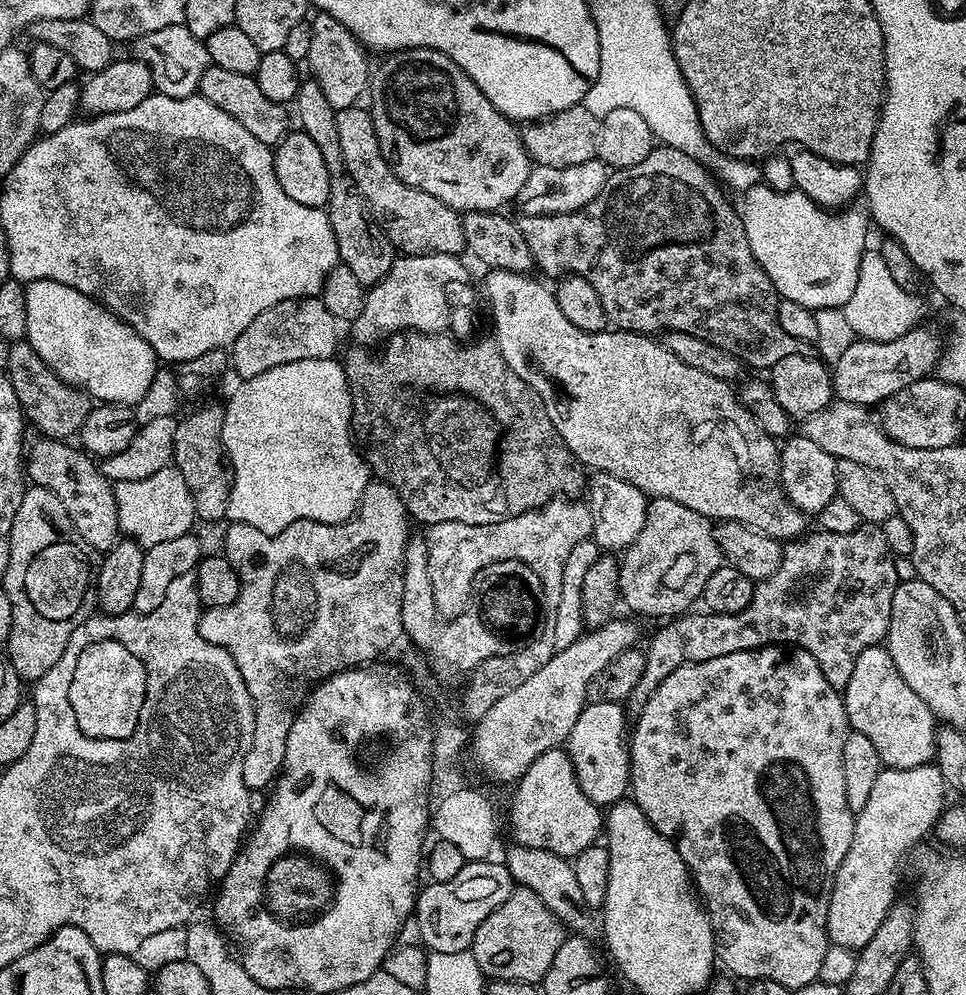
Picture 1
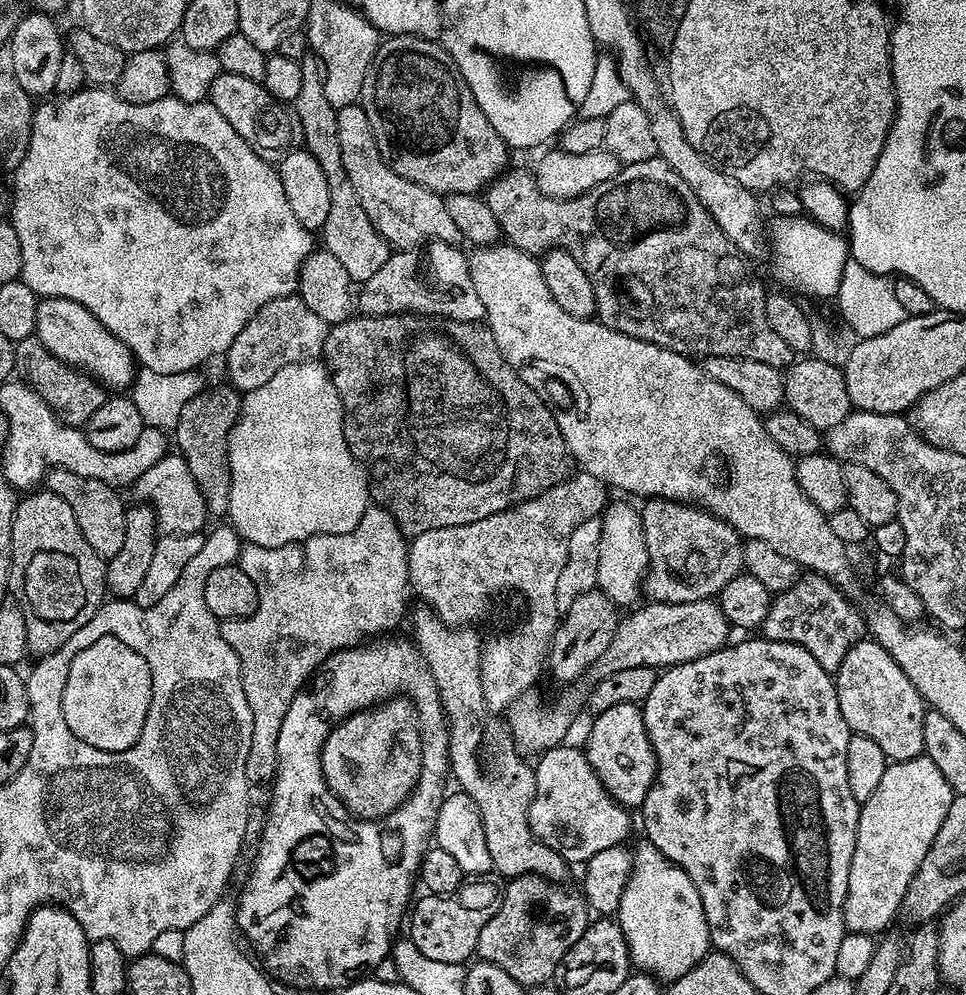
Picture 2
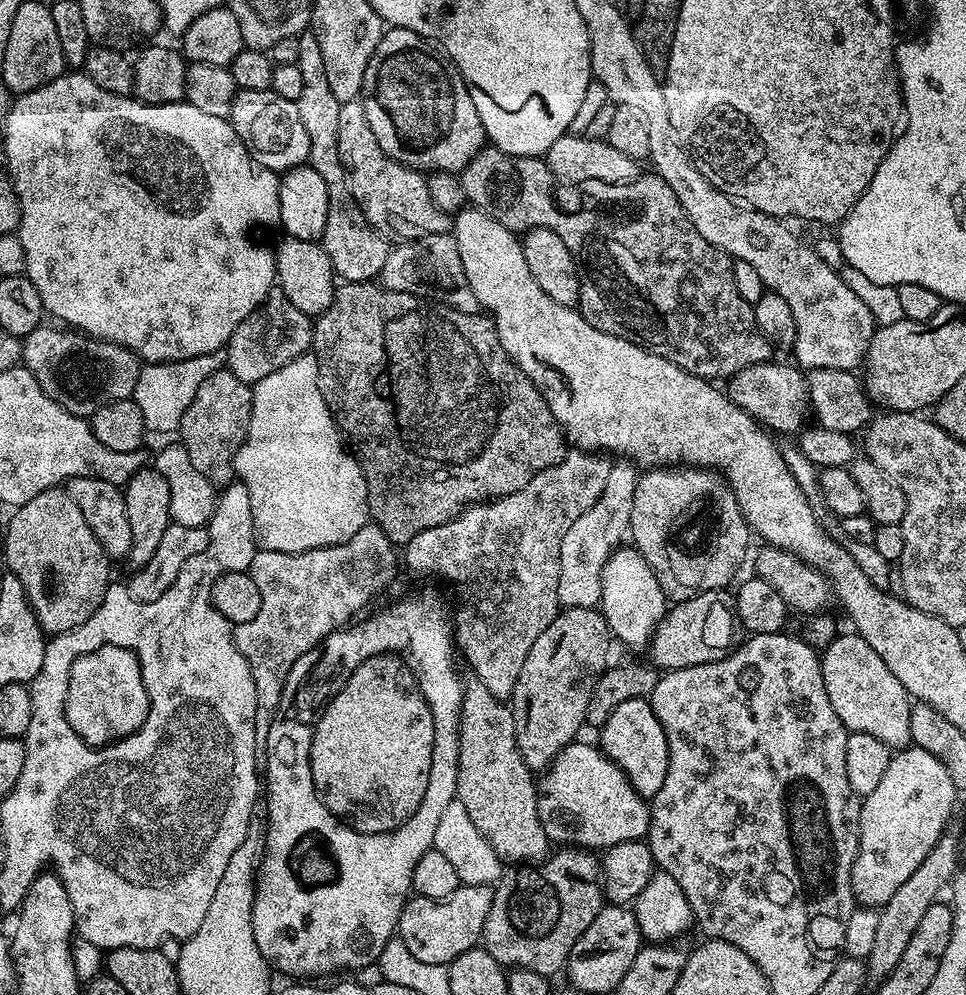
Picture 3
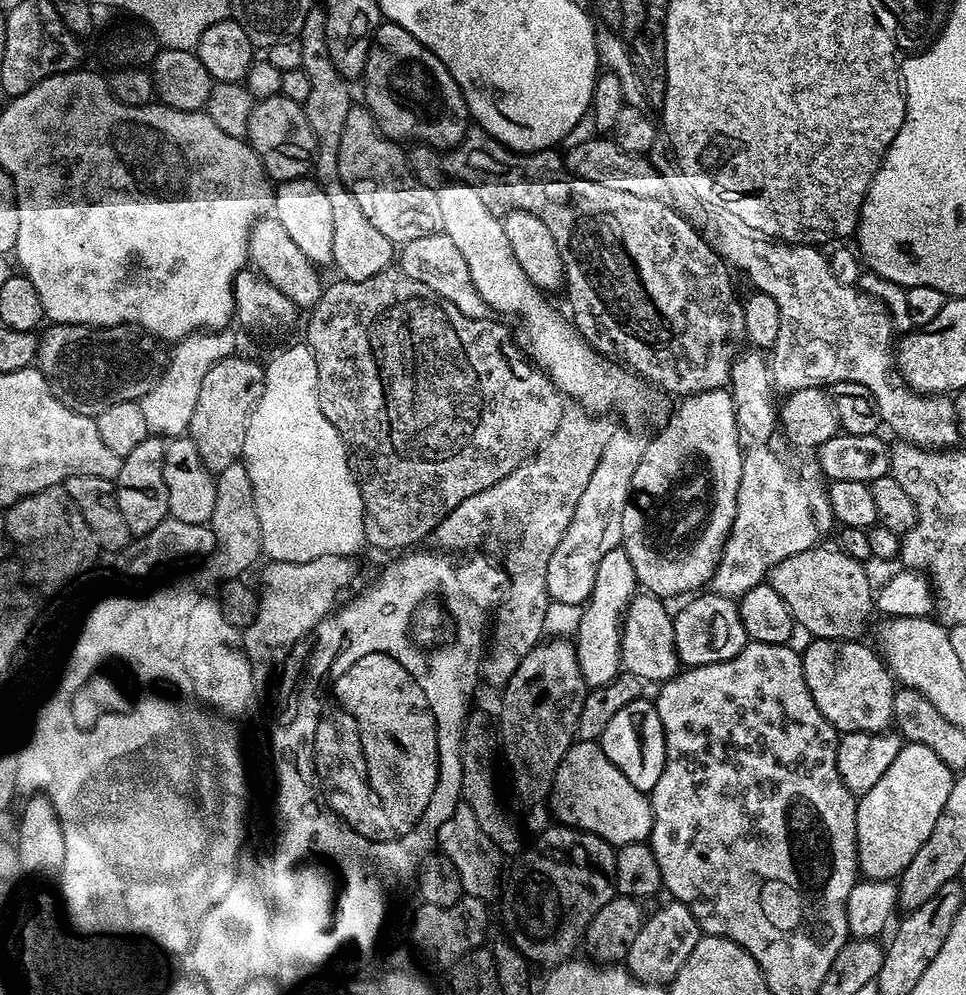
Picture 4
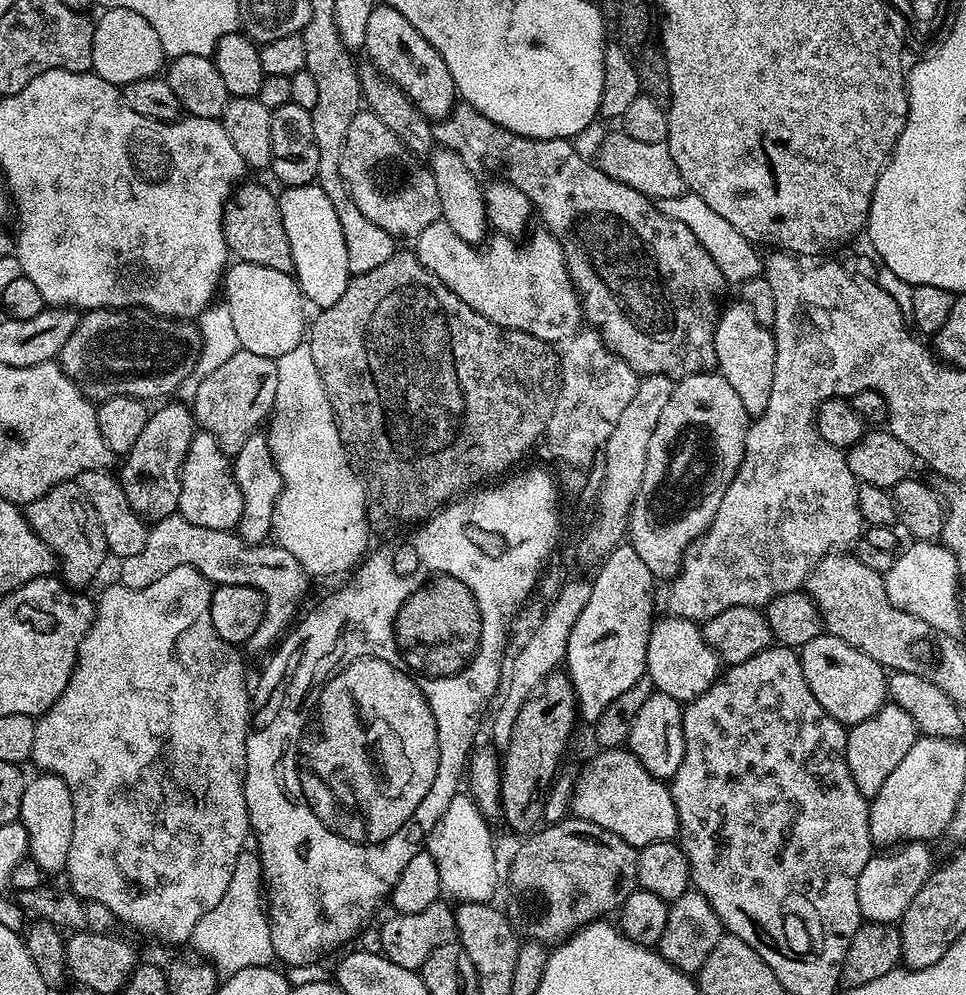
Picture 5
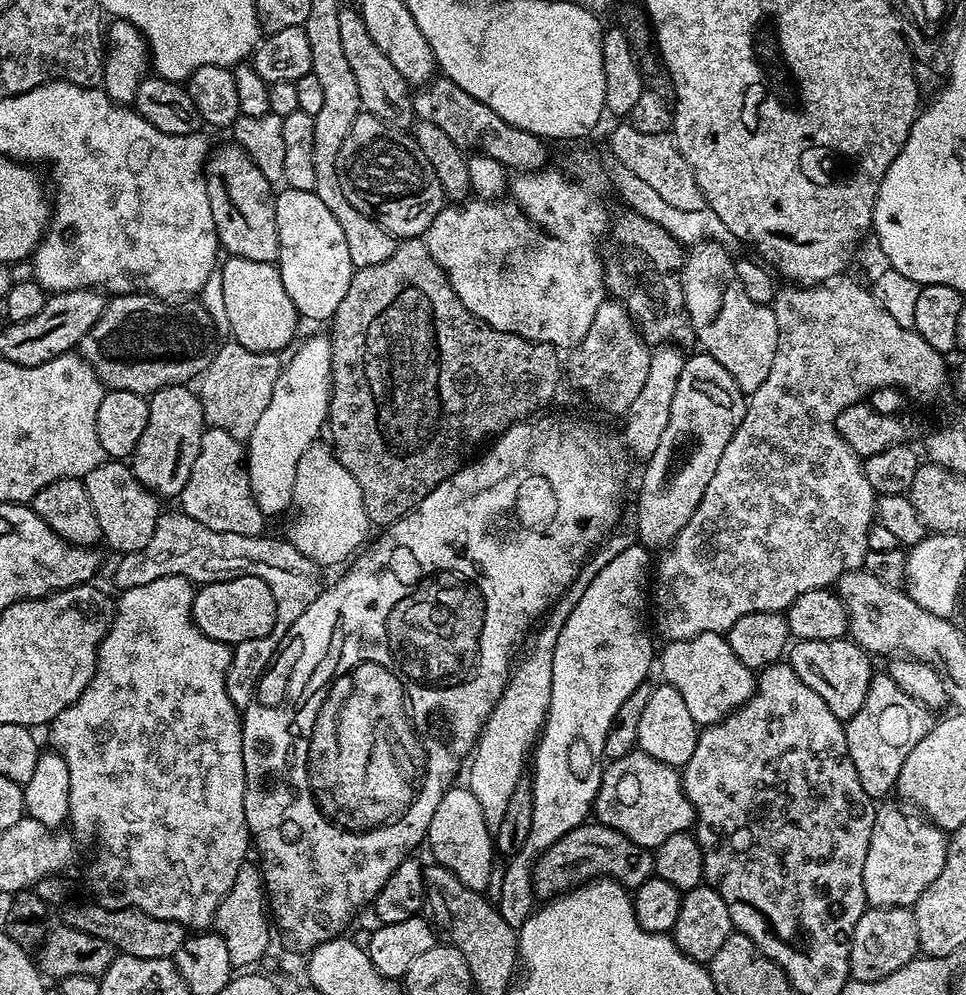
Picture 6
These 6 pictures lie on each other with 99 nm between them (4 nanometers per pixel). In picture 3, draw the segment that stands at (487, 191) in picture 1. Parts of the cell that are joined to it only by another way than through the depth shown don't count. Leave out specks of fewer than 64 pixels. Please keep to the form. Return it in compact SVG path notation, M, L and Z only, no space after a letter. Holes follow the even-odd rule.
M389 27L385 31L384 37L378 42L378 46L370 58L370 66L366 66L362 103L366 110L366 119L370 121L370 130L374 134L374 138L378 138L378 146L390 158L394 158L400 164L405 164L407 168L415 168L421 174L431 174L434 172L454 172L458 174L485 147L484 127L482 126L482 118L478 118L478 110L474 110L474 102L468 93L467 84L460 77L459 72L452 67L451 63L445 62L439 55L436 57L432 53L432 48L433 45L429 41L423 40L418 34L414 34L410 30Z

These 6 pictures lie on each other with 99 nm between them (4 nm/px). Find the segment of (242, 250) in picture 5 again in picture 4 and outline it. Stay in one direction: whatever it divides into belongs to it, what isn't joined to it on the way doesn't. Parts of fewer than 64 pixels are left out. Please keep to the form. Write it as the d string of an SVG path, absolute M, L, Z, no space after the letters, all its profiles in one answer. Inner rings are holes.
M275 216L261 217L252 228L251 237L248 239L248 255L251 265L265 280L274 285L282 294L296 305L297 309L310 310L320 300L324 282L321 282L317 265L312 264L302 250L290 239L290 234L284 229L282 223Z

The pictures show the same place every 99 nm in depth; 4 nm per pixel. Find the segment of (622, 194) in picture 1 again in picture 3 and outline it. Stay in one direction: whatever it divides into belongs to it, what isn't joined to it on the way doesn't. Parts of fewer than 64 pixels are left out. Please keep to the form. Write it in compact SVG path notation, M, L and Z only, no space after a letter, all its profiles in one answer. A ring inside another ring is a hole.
M495 146L485 147L473 158L467 166L458 173L460 185L464 191L464 199L471 207L477 208L480 212L485 212L494 222L502 222L506 230L517 234L525 234L532 228L545 227L546 230L552 230L558 234L565 242L566 248L573 255L576 263L578 278L580 279L580 300L578 311L581 316L590 322L598 330L606 334L614 334L618 338L626 338L662 358L666 358L682 370L689 372L692 376L700 376L703 380L713 382L723 381L725 378L734 375L738 370L746 366L755 364L767 364L773 359L774 345L761 334L758 326L755 324L755 310L747 298L740 293L740 288L736 285L736 276L732 273L734 261L731 256L727 256L721 248L715 248L694 226L688 221L688 215L682 210L674 190L666 186L666 182L661 176L655 174L641 174L629 184L611 184L601 180L587 180L577 184L569 184L563 180L556 179L556 175L548 169L547 159L538 156L511 156L505 152L500 152Z

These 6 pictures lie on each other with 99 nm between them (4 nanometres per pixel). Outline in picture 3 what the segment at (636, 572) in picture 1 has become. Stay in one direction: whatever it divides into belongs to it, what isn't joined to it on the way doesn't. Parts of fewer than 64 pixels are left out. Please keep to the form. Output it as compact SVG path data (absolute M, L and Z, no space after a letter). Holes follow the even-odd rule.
M652 466L641 471L634 486L634 506L630 506L631 543L646 558L669 601L688 600L703 592L729 587L744 555L748 552L750 529L738 506L732 488L720 474L694 466Z

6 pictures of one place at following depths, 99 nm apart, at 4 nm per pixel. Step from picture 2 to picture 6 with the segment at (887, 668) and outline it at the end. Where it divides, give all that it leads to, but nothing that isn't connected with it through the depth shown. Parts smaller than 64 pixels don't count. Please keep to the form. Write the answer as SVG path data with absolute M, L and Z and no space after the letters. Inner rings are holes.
M851 639L842 640L796 640L786 656L787 663L792 665L794 674L830 706L838 719L847 722L862 710L870 682L874 675L873 657L865 652L859 644Z

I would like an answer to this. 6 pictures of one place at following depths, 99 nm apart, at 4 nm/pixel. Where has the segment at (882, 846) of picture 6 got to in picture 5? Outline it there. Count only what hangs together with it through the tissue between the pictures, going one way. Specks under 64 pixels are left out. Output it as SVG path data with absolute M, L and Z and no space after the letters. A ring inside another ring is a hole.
M904 842L889 847L881 854L874 854L866 862L862 874L858 874L858 910L870 924L896 924L904 917L906 906L914 902L914 894L922 890L928 876L934 870L932 852L927 843Z

